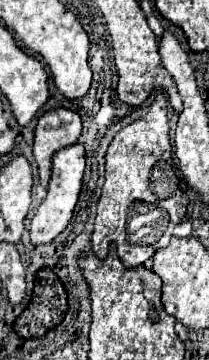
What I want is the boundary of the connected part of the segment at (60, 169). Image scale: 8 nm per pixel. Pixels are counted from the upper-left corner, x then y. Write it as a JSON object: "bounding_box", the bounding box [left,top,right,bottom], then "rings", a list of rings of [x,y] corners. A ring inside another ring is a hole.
{"bounding_box":[30,144,86,244],"rings":[[[82,144],[68,146],[68,148],[54,154],[48,196],[40,204],[38,214],[30,222],[30,240],[32,240],[32,244],[50,244],[68,226],[68,222],[72,218],[72,212],[74,212],[74,206],[78,202],[80,188],[82,188],[84,166],[86,166],[86,160],[84,160],[84,146]]]}

